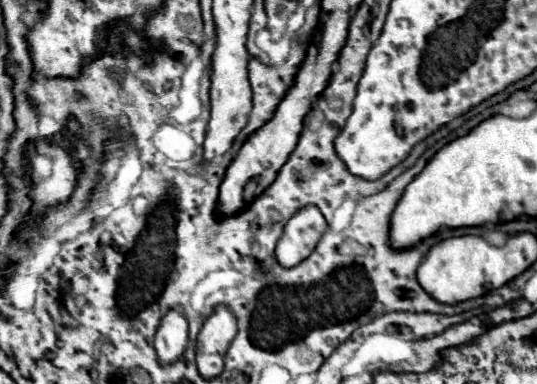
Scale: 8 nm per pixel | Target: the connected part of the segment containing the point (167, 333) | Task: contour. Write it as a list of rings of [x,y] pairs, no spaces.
[[[168,309],[156,331],[154,347],[162,363],[174,363],[186,349],[188,321],[180,309]]]

